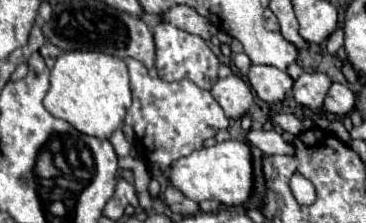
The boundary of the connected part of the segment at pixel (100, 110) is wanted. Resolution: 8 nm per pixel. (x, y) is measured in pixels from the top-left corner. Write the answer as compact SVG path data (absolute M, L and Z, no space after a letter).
M86 50L62 52L56 58L56 64L50 70L50 88L44 98L44 108L52 116L72 124L78 132L110 138L112 132L124 124L128 102L132 102L128 70L120 58Z

